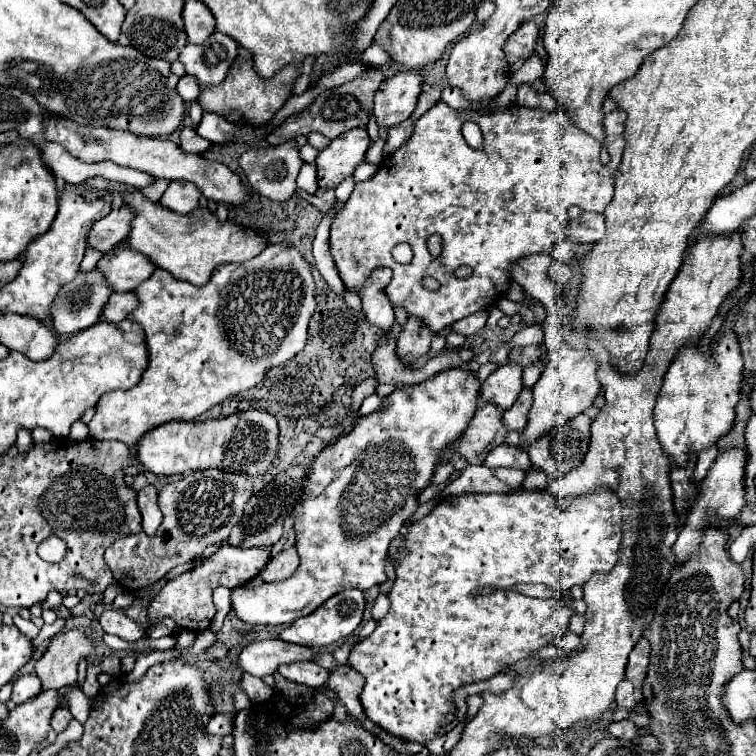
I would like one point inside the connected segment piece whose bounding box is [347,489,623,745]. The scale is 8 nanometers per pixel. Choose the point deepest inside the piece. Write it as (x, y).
(439, 635)

